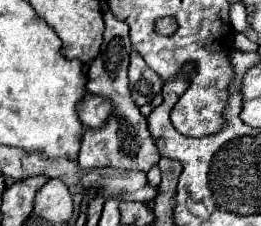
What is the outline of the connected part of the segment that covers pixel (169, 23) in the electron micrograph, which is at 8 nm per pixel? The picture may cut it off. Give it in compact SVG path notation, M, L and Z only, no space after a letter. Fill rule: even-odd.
M160 18L160 20L156 20L156 32L162 34L162 36L174 34L176 28L178 28L178 24L174 22L174 18Z

